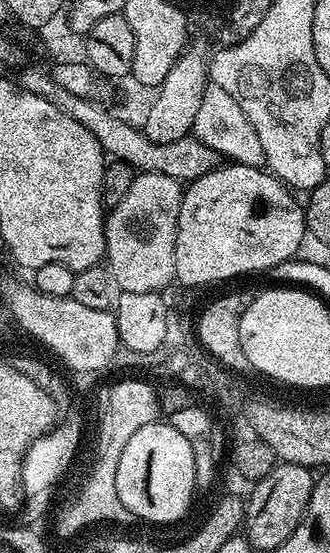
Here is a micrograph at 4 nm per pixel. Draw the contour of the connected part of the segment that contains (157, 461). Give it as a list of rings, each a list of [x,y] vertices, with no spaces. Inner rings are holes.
[[[160,420],[145,424],[145,428],[133,432],[129,444],[125,444],[125,452],[121,452],[121,464],[117,464],[117,496],[121,496],[127,506],[147,518],[175,518],[175,515],[180,516],[184,506],[193,504],[195,489],[197,483],[193,448],[189,448],[189,440],[185,440],[185,436],[181,436],[181,432],[177,432],[177,428],[173,428],[170,421]]]

